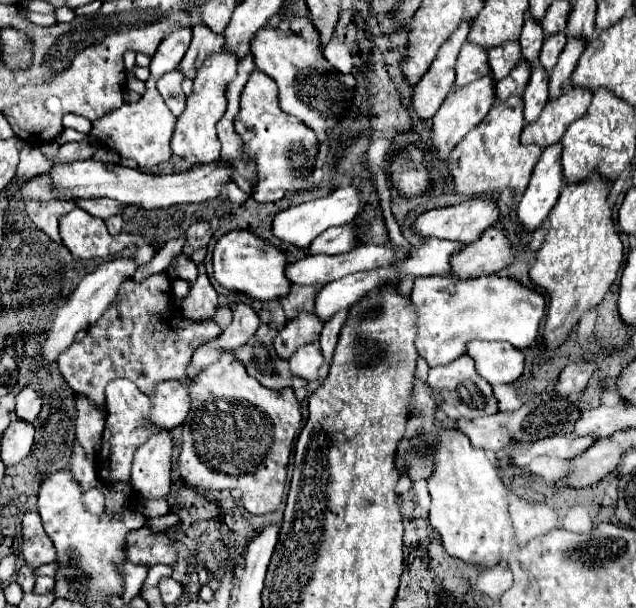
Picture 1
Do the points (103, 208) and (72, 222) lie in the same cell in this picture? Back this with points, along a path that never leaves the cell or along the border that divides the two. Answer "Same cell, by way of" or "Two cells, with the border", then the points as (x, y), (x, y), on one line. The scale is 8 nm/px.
Two cells, with the border (78, 206), (81, 209), (88, 211), (91, 215), (100, 217), (102, 220), (104, 220)

